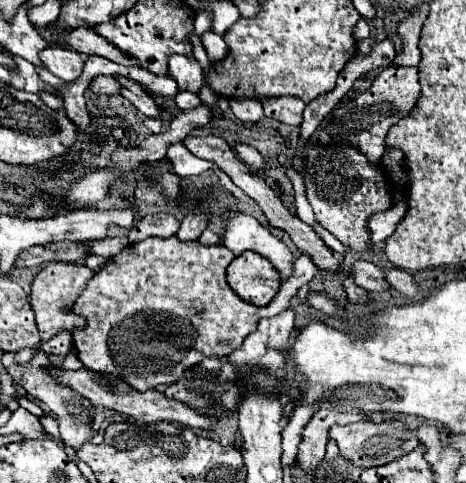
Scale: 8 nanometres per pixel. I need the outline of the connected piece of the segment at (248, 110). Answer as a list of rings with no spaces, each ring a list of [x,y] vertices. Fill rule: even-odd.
[[[243,97],[243,99],[217,99],[217,105],[221,107],[221,111],[227,111],[229,105],[231,105],[231,111],[235,113],[235,117],[239,121],[255,121],[261,120],[263,117],[263,107],[257,99],[251,99],[251,97]]]

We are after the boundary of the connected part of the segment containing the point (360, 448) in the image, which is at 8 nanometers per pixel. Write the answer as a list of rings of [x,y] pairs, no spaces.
[[[389,419],[389,421],[359,421],[351,425],[333,425],[329,431],[329,437],[335,437],[339,443],[339,451],[345,459],[349,459],[355,467],[379,467],[385,463],[391,463],[407,453],[411,453],[417,445],[417,431],[407,429],[401,421]]]

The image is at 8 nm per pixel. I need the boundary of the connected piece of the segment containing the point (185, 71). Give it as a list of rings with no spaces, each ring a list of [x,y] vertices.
[[[171,55],[169,57],[169,71],[171,77],[179,83],[179,91],[193,91],[199,93],[199,87],[203,85],[203,69],[195,59],[183,57],[183,55]]]

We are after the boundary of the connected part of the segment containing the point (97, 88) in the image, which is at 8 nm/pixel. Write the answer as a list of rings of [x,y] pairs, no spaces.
[[[95,77],[91,83],[91,91],[97,95],[115,95],[119,93],[121,83],[115,77]]]

